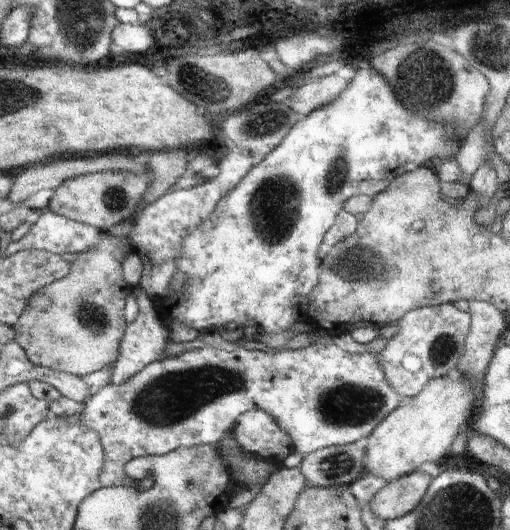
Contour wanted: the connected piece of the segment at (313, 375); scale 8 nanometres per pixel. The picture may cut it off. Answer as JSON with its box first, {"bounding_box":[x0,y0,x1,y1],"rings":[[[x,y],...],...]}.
{"bounding_box":[80,342,404,486],"rings":[[[333,342],[330,345],[326,346],[320,346],[320,344],[314,344],[314,346],[308,346],[304,347],[302,349],[282,349],[277,351],[261,351],[261,350],[247,350],[246,348],[237,348],[236,350],[221,350],[221,349],[215,349],[211,346],[206,346],[201,349],[195,349],[190,350],[188,352],[184,352],[180,355],[174,355],[172,358],[167,358],[166,360],[159,360],[155,363],[147,364],[146,367],[143,368],[142,371],[139,372],[138,375],[132,376],[130,380],[126,380],[126,382],[122,382],[122,384],[108,384],[105,387],[101,387],[100,389],[93,390],[93,393],[89,395],[89,397],[83,402],[84,408],[82,409],[82,416],[80,416],[80,424],[84,424],[84,426],[88,426],[88,428],[92,428],[92,430],[96,430],[98,432],[98,436],[100,436],[100,441],[103,444],[103,450],[105,453],[105,466],[103,467],[103,474],[101,475],[101,481],[102,478],[104,478],[103,486],[126,486],[128,484],[128,478],[126,478],[126,466],[127,463],[130,463],[132,459],[135,459],[136,457],[146,457],[150,455],[166,455],[168,452],[172,452],[172,450],[176,450],[176,448],[190,448],[192,446],[200,446],[200,444],[204,444],[204,446],[217,446],[220,442],[220,440],[226,438],[228,435],[228,432],[231,431],[231,428],[235,426],[235,423],[238,422],[238,419],[247,411],[253,411],[253,410],[263,410],[264,412],[272,413],[272,416],[275,416],[275,420],[279,421],[281,425],[291,435],[292,444],[295,445],[295,450],[298,451],[301,455],[304,457],[306,455],[310,455],[311,452],[318,451],[319,449],[326,448],[328,446],[334,446],[334,445],[349,445],[352,443],[355,443],[356,440],[360,440],[360,438],[366,438],[370,435],[370,432],[382,422],[388,415],[391,414],[392,411],[394,411],[399,404],[404,401],[398,393],[395,392],[394,389],[391,388],[391,384],[386,378],[386,374],[383,372],[382,366],[379,364],[379,358],[377,357],[377,354],[372,354],[370,352],[364,352],[364,353],[350,353],[347,351],[344,351],[342,348],[335,345]]]}

